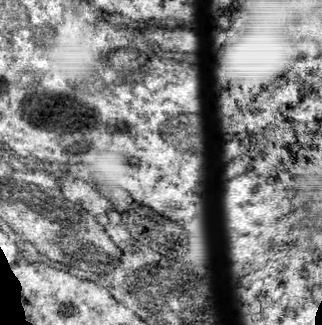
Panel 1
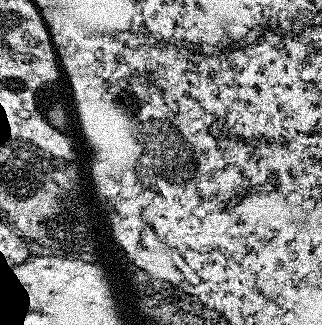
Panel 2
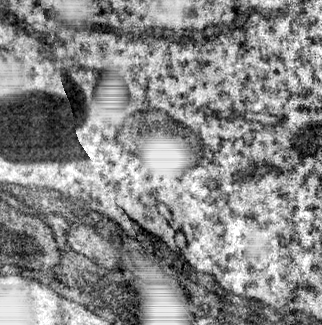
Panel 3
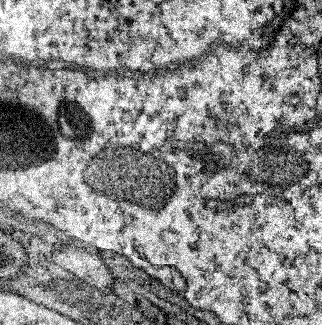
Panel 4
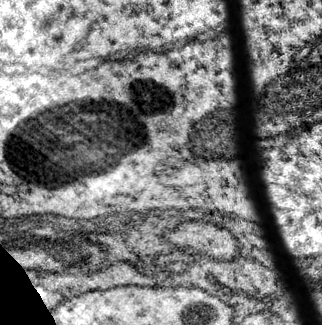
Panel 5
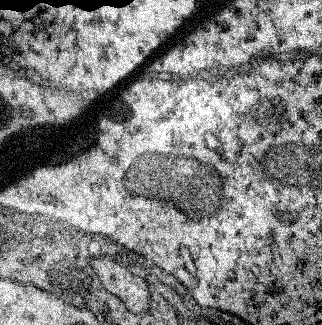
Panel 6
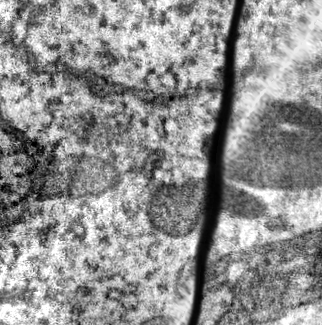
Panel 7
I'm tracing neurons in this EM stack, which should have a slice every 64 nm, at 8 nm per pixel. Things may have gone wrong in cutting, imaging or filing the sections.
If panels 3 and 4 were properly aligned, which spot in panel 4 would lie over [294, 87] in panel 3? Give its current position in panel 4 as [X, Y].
[257, 112]

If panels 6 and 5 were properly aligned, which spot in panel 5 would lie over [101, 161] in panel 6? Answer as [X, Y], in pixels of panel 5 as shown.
[158, 150]

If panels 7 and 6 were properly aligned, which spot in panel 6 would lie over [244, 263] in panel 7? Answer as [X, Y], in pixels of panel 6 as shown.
[84, 245]

